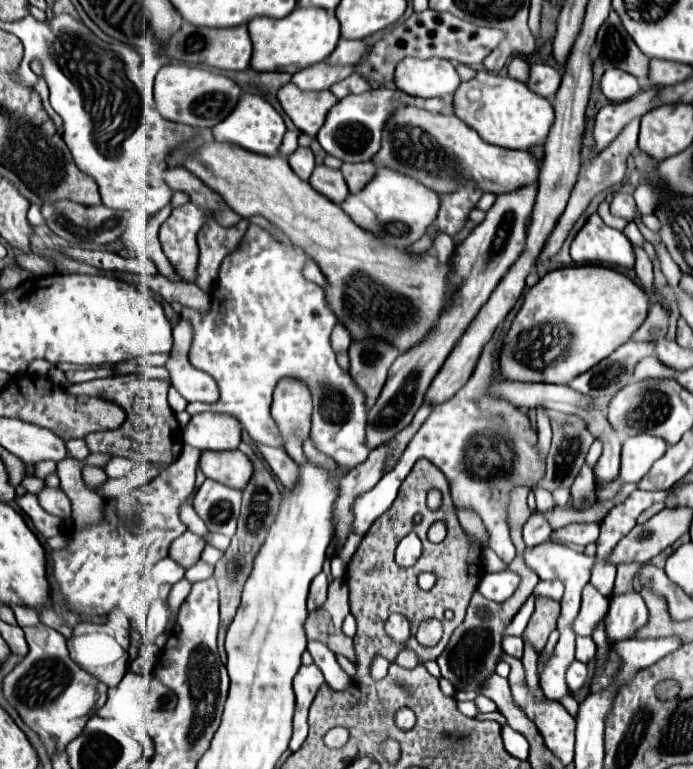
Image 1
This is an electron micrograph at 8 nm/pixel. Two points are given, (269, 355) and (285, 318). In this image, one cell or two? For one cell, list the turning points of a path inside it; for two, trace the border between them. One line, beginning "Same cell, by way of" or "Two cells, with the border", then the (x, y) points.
Same cell, by way of (270, 337)

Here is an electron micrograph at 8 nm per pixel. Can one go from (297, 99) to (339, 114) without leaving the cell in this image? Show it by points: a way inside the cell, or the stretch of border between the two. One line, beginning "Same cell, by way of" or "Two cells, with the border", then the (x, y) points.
Two cells, with the border (315, 138), (326, 120), (328, 111), (339, 100)

